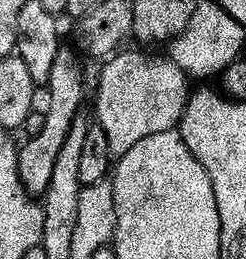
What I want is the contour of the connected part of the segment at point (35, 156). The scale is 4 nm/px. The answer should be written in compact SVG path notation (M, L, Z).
M60 46L57 61L53 61L53 73L49 73L49 81L45 84L47 91L47 107L45 106L45 129L34 137L28 138L27 144L18 148L19 179L25 189L33 197L46 195L49 181L53 181L53 168L57 166L57 156L65 146L65 137L69 137L69 129L73 129L75 120L80 118L79 106L87 95L87 87L83 84L83 63L80 52L74 46Z

